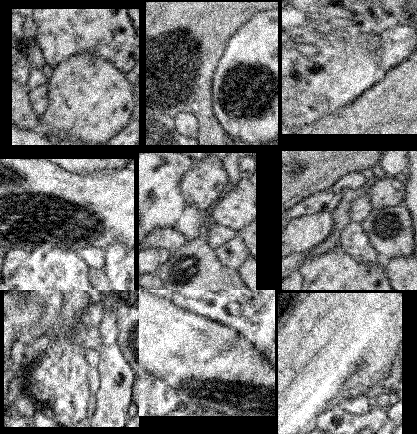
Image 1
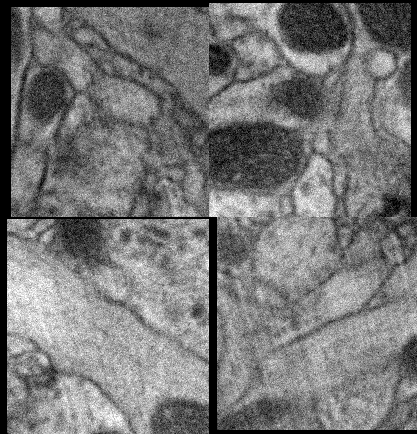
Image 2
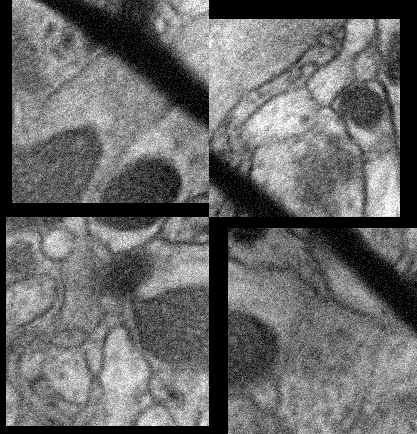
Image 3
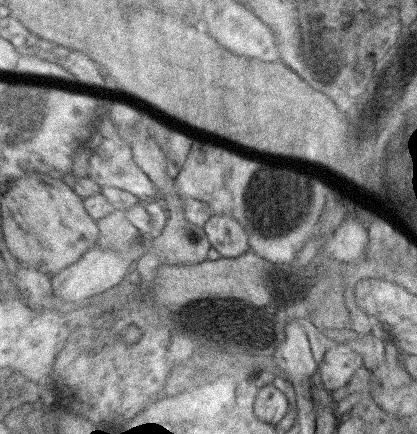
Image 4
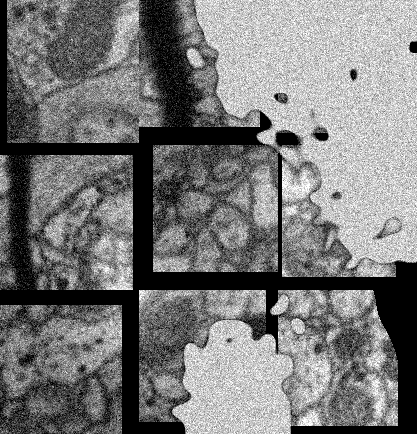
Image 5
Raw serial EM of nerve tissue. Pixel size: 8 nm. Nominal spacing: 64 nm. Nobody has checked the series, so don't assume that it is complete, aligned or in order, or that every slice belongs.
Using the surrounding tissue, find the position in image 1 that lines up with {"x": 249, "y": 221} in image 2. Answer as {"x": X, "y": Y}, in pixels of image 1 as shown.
{"x": 134, "y": 69}

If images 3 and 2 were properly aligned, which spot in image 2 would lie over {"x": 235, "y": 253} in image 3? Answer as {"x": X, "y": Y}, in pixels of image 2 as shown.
{"x": 227, "y": 79}

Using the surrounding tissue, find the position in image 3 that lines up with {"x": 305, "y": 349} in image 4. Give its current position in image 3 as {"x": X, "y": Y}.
{"x": 109, "y": 357}

